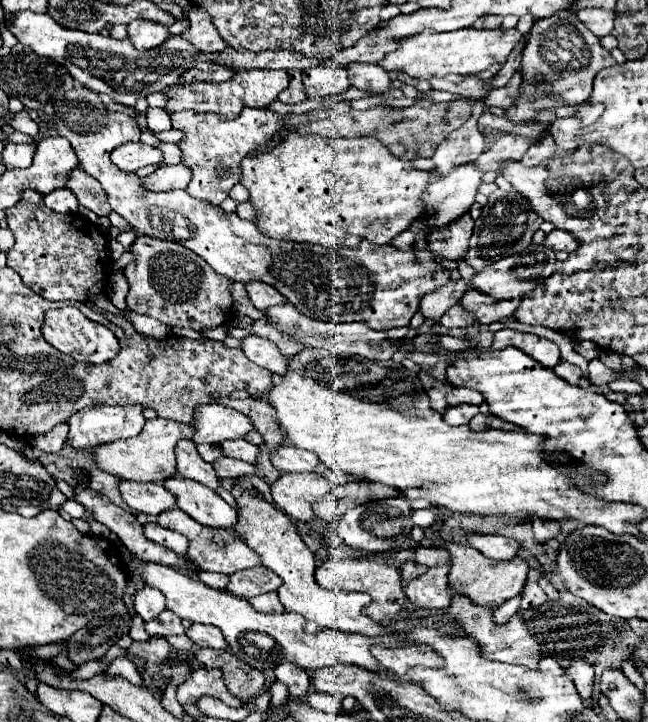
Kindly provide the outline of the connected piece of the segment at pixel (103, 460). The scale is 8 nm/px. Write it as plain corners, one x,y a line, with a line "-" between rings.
152,418
146,422
144,430
126,440
116,440
114,444
104,444
102,448
94,450
94,458
98,460
100,468
106,468
106,472
120,476
122,480
136,480
136,482
164,482
168,478
176,476
176,454
174,448
180,440
192,440
194,436
192,424
164,420
164,418

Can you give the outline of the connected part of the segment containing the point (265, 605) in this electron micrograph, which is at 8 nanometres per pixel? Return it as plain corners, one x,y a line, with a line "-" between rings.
276,592
254,596
254,598
250,598
248,602
250,602
250,604
254,606
254,610
258,610
258,612
268,612
268,614
270,614
270,612
272,612
272,614
276,614
276,612
284,612
284,606
280,604

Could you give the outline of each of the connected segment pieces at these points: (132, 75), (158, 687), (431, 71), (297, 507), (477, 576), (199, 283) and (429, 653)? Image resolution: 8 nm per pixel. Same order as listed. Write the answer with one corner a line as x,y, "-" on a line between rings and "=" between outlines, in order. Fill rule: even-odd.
16,12
10,32
18,38
22,46
30,46
38,56
62,64
84,88
92,92
104,92
122,106
134,106
136,100
146,98
152,92
162,92
170,84
176,84
180,76
190,68
194,58
200,54
200,50
196,50
180,34
172,34
158,48
140,52
128,38
116,40
104,34
70,30
54,22
48,14
34,12
=
156,636
144,642
132,642
126,658
136,664
144,684
152,684
154,694
162,698
166,686
180,686
190,678
192,666
196,666
196,658
194,654
190,654
188,662
188,654
190,652
186,650
172,648
166,638
-
140,660
144,662
144,666
140,666
=
462,28
454,32
426,30
426,32
420,32
402,40
400,48
392,52
390,56
386,56
386,60
382,60
380,66
386,72
398,70
398,72
406,72
412,78
422,78
422,80
430,76
442,78
444,74
476,74
492,66
502,66
506,58
510,56
510,52
520,42
522,42
522,34
516,28
510,28
510,30
=
320,472
282,474
272,484
272,498
284,514
300,522
310,522
318,518
312,510
312,504
320,496
332,492
332,488
334,486
=
444,544
444,548
450,552
452,558
452,568
448,576
450,588
454,592
462,592
464,596
468,596
474,604
488,604
492,608
498,608
504,600
522,592
528,574
528,564
520,556
512,560
492,560
470,546
466,548
458,544
=
138,236
130,246
134,260
124,268
130,290
126,304
132,312
148,314
166,326
180,326
192,330
224,326
232,316
232,282
216,274
200,256
182,244
=
406,642
398,648
372,646
370,652
378,660
378,664
396,678
404,678
416,666
422,666
422,668
442,668
444,666
442,656
426,644

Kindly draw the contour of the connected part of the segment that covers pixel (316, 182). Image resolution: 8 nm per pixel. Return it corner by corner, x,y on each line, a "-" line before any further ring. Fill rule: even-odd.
290,132
270,152
244,158
240,182
250,192
260,230
270,238
322,244
326,248
358,248
362,238
372,244
390,244
392,238
408,230
424,214
420,196
430,182
430,172
416,170
410,160
390,154
374,136
328,138

